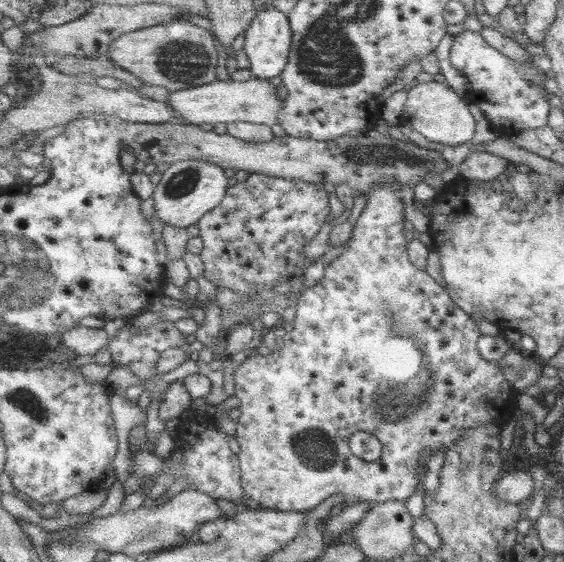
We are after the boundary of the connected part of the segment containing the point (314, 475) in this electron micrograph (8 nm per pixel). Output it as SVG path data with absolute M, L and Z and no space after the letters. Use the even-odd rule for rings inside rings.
M383 183L375 185L364 194L366 202L354 222L355 232L348 242L348 249L332 261L325 270L324 277L316 285L299 297L294 326L283 336L284 345L268 355L251 353L234 372L234 396L240 402L238 408L241 412L237 419L237 437L241 447L243 490L263 509L285 512L310 511L336 494L344 494L350 503L363 501L373 504L395 500L404 503L415 492L420 476L423 478L426 463L433 452L440 448L447 449L467 428L488 424L490 420L497 420L497 425L501 425L516 407L516 393L509 388L503 374L499 372L496 361L485 360L477 352L476 342L481 335L477 323L451 302L443 287L425 271L417 270L409 264L401 232L405 218L401 216L401 204L395 196L396 192L389 183ZM358 430L371 433L381 443L379 458L365 462L353 454L349 440ZM421 462L425 462L424 472L419 472Z

